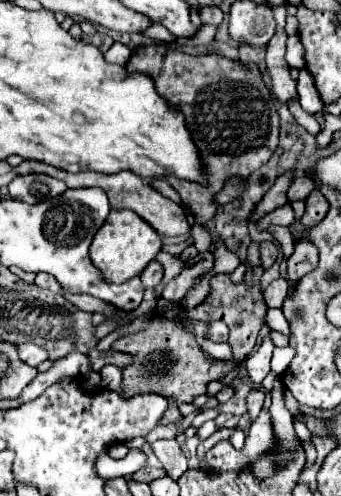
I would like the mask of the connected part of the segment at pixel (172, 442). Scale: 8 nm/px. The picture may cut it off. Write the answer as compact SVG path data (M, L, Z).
M160 439L151 444L154 454L158 454L158 459L168 476L174 480L180 478L188 470L188 459L182 453L180 445L176 439Z

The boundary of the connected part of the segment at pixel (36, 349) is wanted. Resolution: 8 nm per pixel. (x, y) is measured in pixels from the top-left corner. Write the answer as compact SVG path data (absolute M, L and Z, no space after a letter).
M32 342L20 344L20 346L18 346L18 354L20 354L20 358L22 358L24 362L28 362L30 366L38 366L38 364L42 364L44 360L48 360L48 352L46 352L42 346L32 344Z

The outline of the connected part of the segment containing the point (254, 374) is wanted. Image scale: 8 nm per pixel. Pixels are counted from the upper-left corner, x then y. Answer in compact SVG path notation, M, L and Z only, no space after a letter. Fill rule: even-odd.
M268 334L268 336L262 340L260 348L258 348L254 354L250 354L246 360L242 360L242 366L248 370L248 376L250 376L256 384L260 384L260 382L266 378L266 374L270 372L272 350L274 350L274 342L272 342L272 338L270 338L270 334Z

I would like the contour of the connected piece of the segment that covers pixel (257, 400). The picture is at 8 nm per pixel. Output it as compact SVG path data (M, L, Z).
M252 390L252 392L248 394L246 402L248 402L248 414L252 416L252 420L260 414L260 410L262 410L262 406L264 406L264 398L266 398L266 392L264 392L264 390Z

